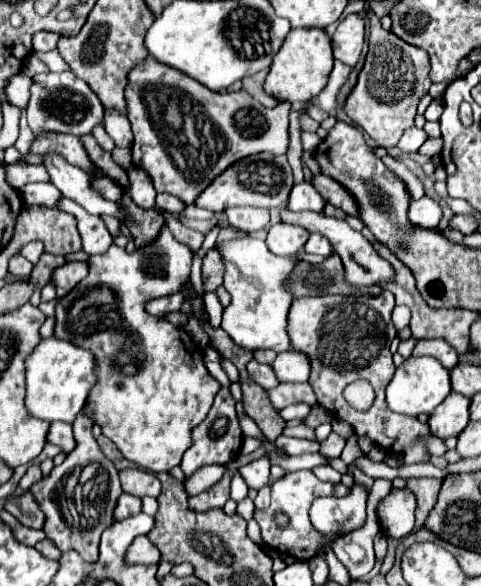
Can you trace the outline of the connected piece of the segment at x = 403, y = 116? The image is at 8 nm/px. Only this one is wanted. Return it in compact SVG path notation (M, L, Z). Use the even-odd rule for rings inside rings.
M372 17L370 25L370 51L344 109L348 117L358 123L380 147L394 147L402 133L414 125L418 101L432 85L428 77L430 57L424 49L404 43L392 31L384 31L380 27L380 19Z

